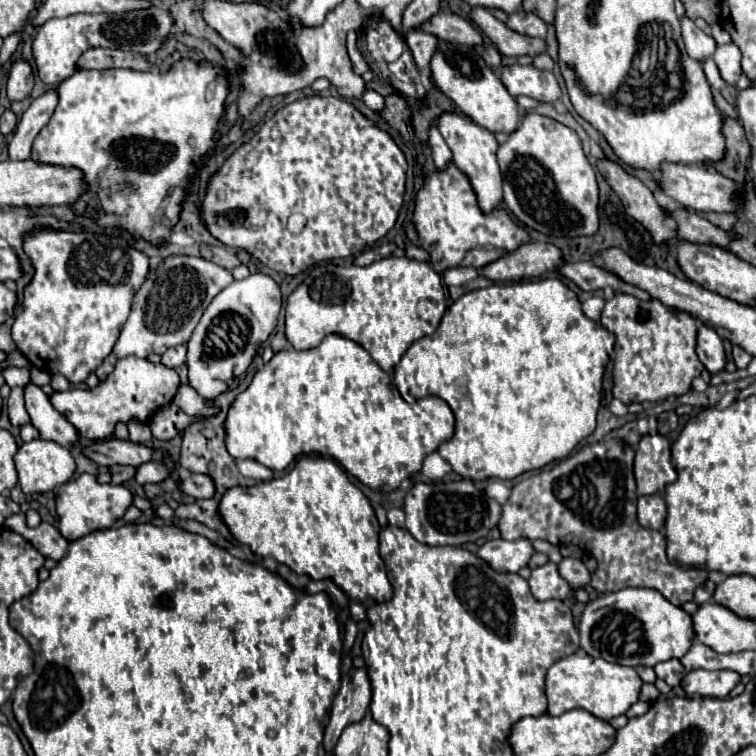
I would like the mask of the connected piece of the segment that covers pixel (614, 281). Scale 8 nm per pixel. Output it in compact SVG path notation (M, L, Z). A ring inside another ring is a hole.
M579 261L579 263L565 263L557 269L563 277L571 279L575 285L579 285L583 291L597 291L597 289L603 289L603 287L613 287L615 291L623 291L623 293L631 293L643 301L651 299L651 295L647 291L641 291L633 285L627 285L623 283L621 279L617 279L615 275L603 271L601 267L597 267L595 263L591 261Z

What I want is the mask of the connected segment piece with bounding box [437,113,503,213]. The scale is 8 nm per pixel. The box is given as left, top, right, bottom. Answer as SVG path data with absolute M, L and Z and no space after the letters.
M455 113L441 115L439 121L437 121L437 129L441 131L443 139L447 141L449 149L453 153L453 163L469 179L469 183L475 191L479 209L483 213L491 213L491 211L499 209L499 205L503 201L503 189L501 189L501 169L499 169L499 163L497 163L499 143L495 141L495 137L487 129L483 129L483 127L475 125L473 121L459 117Z

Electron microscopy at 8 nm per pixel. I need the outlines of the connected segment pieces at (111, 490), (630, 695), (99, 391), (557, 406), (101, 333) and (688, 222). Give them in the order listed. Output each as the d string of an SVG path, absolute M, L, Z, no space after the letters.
M79 475L79 479L69 481L61 487L61 493L57 495L57 515L59 515L59 531L67 541L75 541L91 531L107 529L117 519L123 517L123 513L131 507L133 495L123 485L101 485L93 475Z
M583 651L567 655L555 661L545 679L545 693L547 693L547 713L549 715L563 715L571 709L585 709L597 719L609 721L617 715L623 715L639 697L643 681L639 679L633 667L609 663L603 659L595 659Z
M125 357L115 365L115 371L107 377L105 383L99 383L95 391L87 389L69 389L69 391L55 391L51 395L53 407L65 415L69 423L77 427L77 431L89 439L99 441L113 435L115 423L129 419L139 419L147 423L151 415L161 407L167 405L179 387L179 375L175 369L165 367L163 363L151 363L141 357Z
M529 279L529 281L519 281L519 283L509 283L509 285L491 285L485 289L475 289L465 293L461 299L457 299L443 315L437 331L429 337L431 341L415 341L407 353L401 357L395 368L393 383L400 395L412 404L421 397L435 395L451 407L455 415L455 433L449 441L441 443L437 453L451 465L451 469L461 475L463 479L471 481L483 481L483 479L515 479L517 475L533 469L541 469L553 461L565 459L575 445L589 437L595 431L595 417L599 411L601 403L601 381L603 381L603 371L605 365L609 363L609 355L615 345L615 335L607 329L603 329L599 323L591 321L589 317L583 315L581 303L577 295L565 287L559 279Z
M35 227L31 229L31 233L27 233L27 237L23 237L23 251L25 255L29 257L35 273L33 273L33 279L27 283L25 291L23 291L23 311L15 317L15 323L13 323L13 341L17 343L17 349L31 361L31 365L35 365L37 369L43 369L47 373L61 373L65 375L71 383L83 383L87 379L89 373L95 371L95 367L101 365L101 361L111 353L117 337L119 337L119 331L123 327L123 323L127 321L129 317L129 309L131 309L131 301L133 301L133 295L135 291L143 285L145 281L145 275L149 271L149 257L145 253L141 253L139 249L135 249L129 241L125 241L123 237L119 235L105 235L105 233L87 233L87 231L81 231L81 233L75 233L75 231L61 231L61 229L53 229L53 227Z
M675 209L673 219L677 221L677 237L681 241L689 241L695 245L715 245L727 249L727 241L735 237L735 231L723 231L721 227L709 223L707 219L689 213L687 209Z

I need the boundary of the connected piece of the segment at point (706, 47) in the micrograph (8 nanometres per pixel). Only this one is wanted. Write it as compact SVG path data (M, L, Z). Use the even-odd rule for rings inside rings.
M687 15L681 17L681 31L683 31L683 41L687 47L687 53L693 59L705 61L715 53L715 47L717 47L715 39L705 35L701 29L697 29L697 25Z

